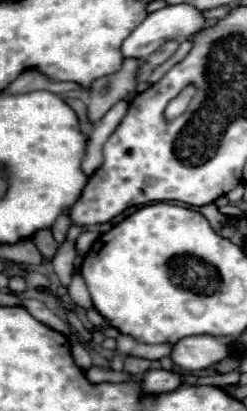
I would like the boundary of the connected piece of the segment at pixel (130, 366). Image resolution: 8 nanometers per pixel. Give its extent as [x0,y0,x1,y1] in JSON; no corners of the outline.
[125,357,151,375]

